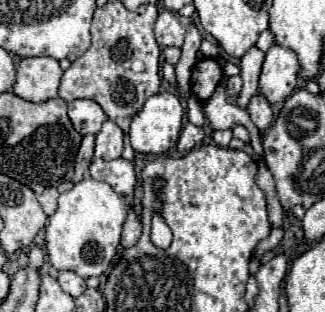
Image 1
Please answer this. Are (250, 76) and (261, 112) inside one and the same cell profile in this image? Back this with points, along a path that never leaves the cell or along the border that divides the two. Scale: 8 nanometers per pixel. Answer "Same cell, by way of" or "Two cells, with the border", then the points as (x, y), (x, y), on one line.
Two cells, with the border (247, 109), (250, 100), (254, 96), (256, 96), (256, 94), (258, 94), (259, 91)

